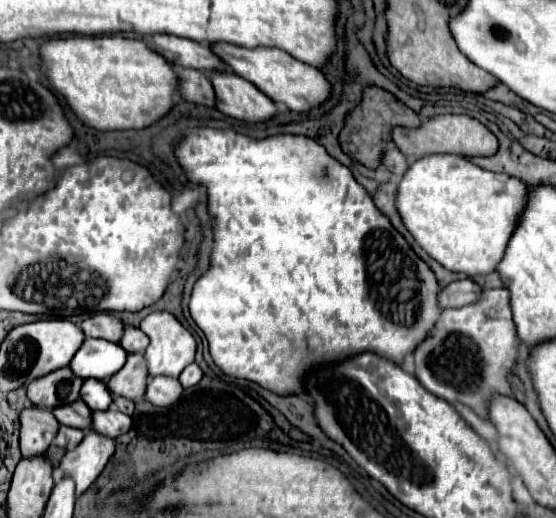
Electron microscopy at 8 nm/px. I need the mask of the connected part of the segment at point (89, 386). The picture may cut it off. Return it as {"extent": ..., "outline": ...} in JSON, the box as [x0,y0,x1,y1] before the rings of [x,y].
{"extent":[81,378,111,410],"outline":[[[89,378],[83,384],[81,390],[81,400],[91,408],[91,410],[107,410],[111,404],[111,392],[101,380]]]}

